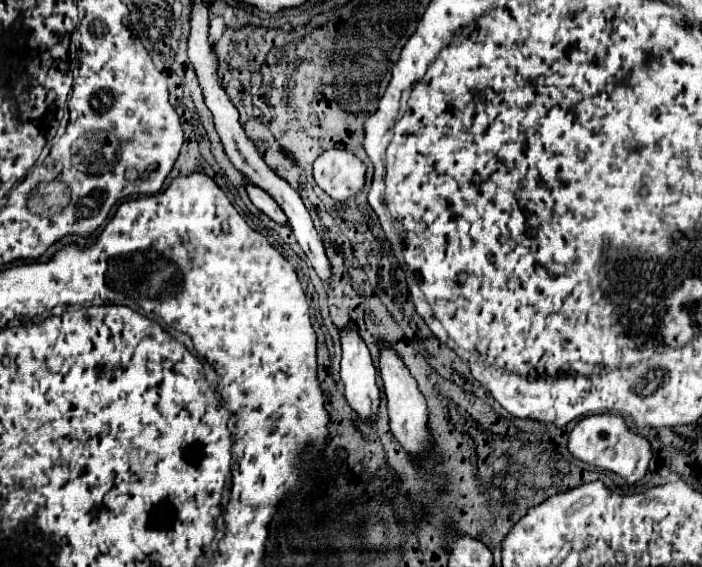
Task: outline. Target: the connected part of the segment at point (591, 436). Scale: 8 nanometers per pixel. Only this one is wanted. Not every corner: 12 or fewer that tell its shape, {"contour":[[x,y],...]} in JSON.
{"contour":[[616,414],[582,418],[570,432],[574,458],[644,478],[650,442]]}

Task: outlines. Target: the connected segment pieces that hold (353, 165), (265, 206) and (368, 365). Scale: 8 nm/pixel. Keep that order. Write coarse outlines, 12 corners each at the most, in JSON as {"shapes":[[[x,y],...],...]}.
{"shapes":[[[346,150],[314,162],[316,184],[334,200],[364,186],[366,166]],[[246,184],[250,202],[278,224],[286,224],[282,208],[254,184]],[[342,328],[344,396],[364,422],[380,404],[366,342]]]}

